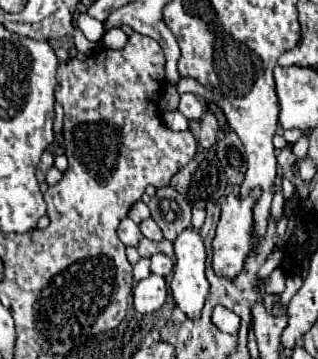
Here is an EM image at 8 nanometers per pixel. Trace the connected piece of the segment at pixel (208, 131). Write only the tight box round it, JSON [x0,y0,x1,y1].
[196,111,220,149]

